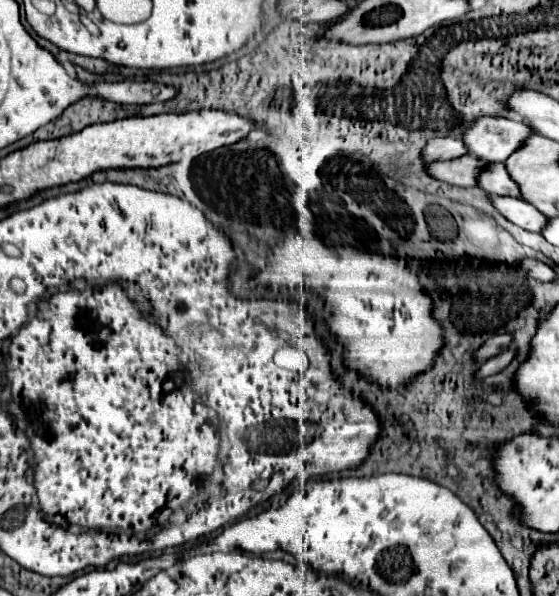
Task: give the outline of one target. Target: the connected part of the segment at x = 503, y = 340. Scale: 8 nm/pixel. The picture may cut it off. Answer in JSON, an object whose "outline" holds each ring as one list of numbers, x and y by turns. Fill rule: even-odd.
{"outline":[[502,333,502,335,494,335,494,337,490,337,480,349,478,349,478,353,474,353,476,357,478,357,478,361,480,363,484,363,484,361,488,361,490,357,494,357,494,355,498,355,498,353,502,353,504,349,508,349,510,345,512,345,512,335,510,333]]}

